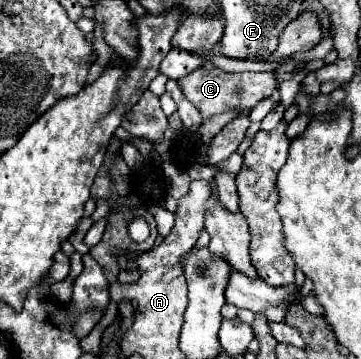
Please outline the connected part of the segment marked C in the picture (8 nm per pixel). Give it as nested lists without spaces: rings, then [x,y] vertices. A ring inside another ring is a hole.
[[[198,67],[192,73],[178,79],[178,85],[186,95],[186,99],[198,107],[202,119],[208,119],[228,109],[240,109],[240,115],[248,115],[250,109],[254,109],[262,99],[268,99],[272,95],[272,91],[278,87],[278,81],[274,73],[226,73],[218,67],[214,69]]]

